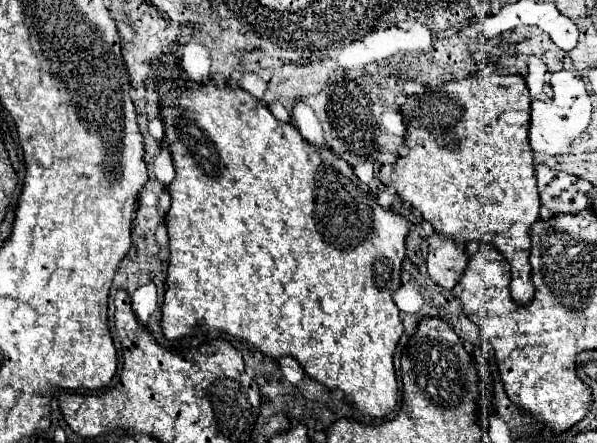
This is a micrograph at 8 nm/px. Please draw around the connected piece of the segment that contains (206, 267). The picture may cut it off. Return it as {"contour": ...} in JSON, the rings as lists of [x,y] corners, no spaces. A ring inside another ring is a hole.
{"contour":[[[215,82],[199,88],[195,92],[183,90],[183,94],[173,104],[161,106],[161,116],[165,118],[165,142],[173,156],[175,180],[169,184],[171,210],[165,220],[169,234],[169,268],[167,268],[167,290],[163,304],[163,334],[169,342],[181,336],[221,332],[223,336],[233,336],[241,344],[251,344],[259,354],[279,360],[281,356],[293,356],[305,370],[305,374],[331,390],[341,390],[349,404],[355,406],[367,418],[385,418],[397,404],[397,376],[393,368],[393,354],[403,334],[403,324],[399,318],[399,308],[393,302],[393,294],[401,286],[401,264],[405,258],[405,238],[409,232],[409,222],[391,212],[383,210],[371,188],[353,174],[353,168],[339,158],[333,150],[315,148],[305,142],[293,124],[279,122],[267,106],[247,94],[241,88],[225,86],[219,88]]]}

